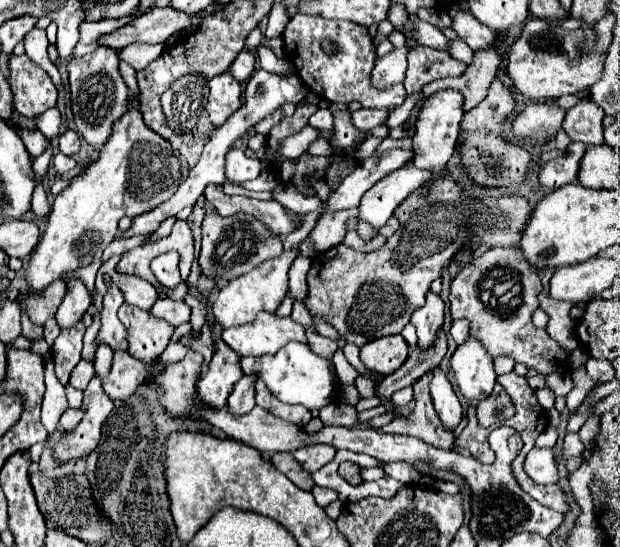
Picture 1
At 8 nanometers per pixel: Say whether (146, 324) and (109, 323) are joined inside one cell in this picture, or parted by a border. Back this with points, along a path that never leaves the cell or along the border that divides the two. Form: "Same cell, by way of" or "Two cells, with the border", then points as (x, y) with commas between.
Two cells, with the border (125, 302), (119, 308), (118, 314), (120, 321), (126, 326), (126, 329), (128, 330), (129, 347), (126, 353)

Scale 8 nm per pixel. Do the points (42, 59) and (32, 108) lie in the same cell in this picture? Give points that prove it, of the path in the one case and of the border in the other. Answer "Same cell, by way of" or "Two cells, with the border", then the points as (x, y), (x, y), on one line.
Two cells, with the border (25, 54), (48, 73), (52, 83), (59, 89)

